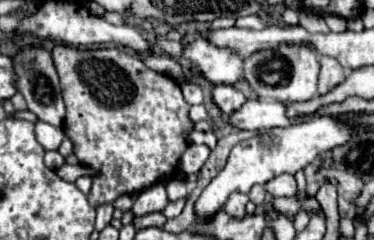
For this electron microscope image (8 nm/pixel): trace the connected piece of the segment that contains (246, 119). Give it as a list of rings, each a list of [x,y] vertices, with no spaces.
[[[247,100],[241,110],[229,114],[229,124],[239,130],[259,130],[259,128],[275,128],[303,122],[305,118],[287,118],[285,104],[277,100]]]

